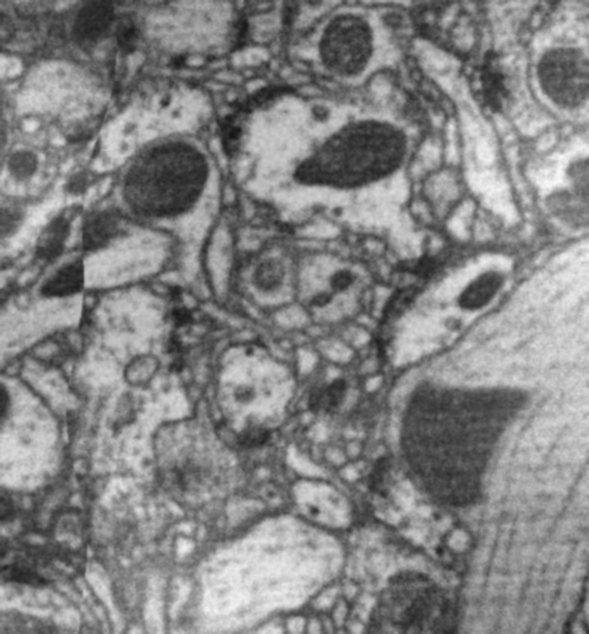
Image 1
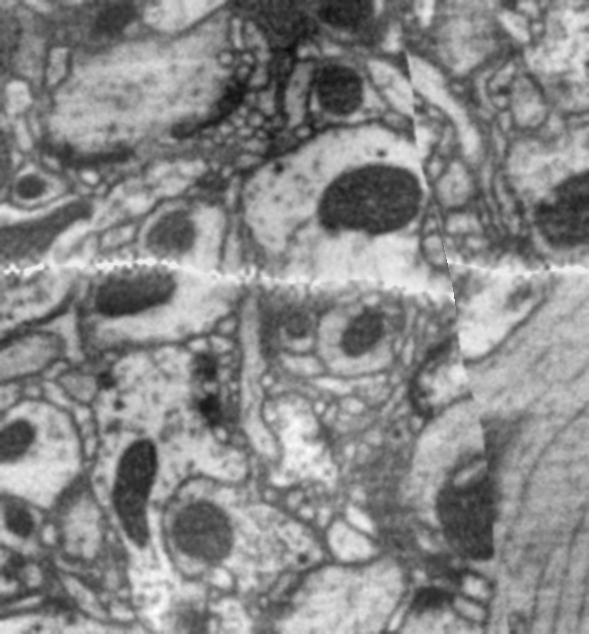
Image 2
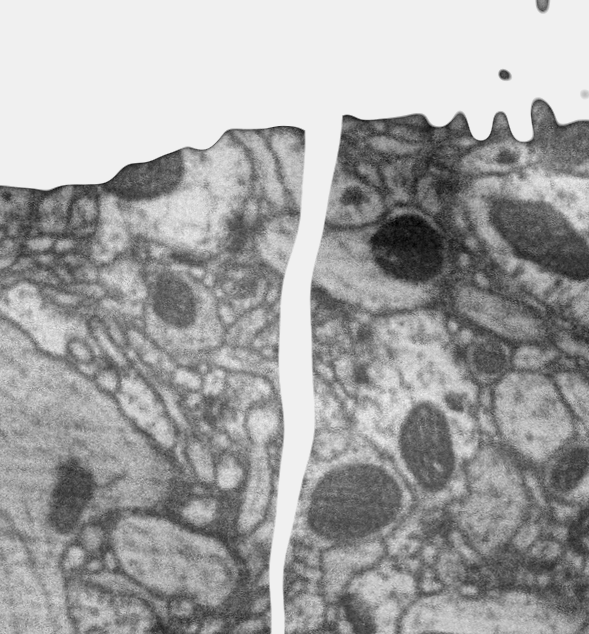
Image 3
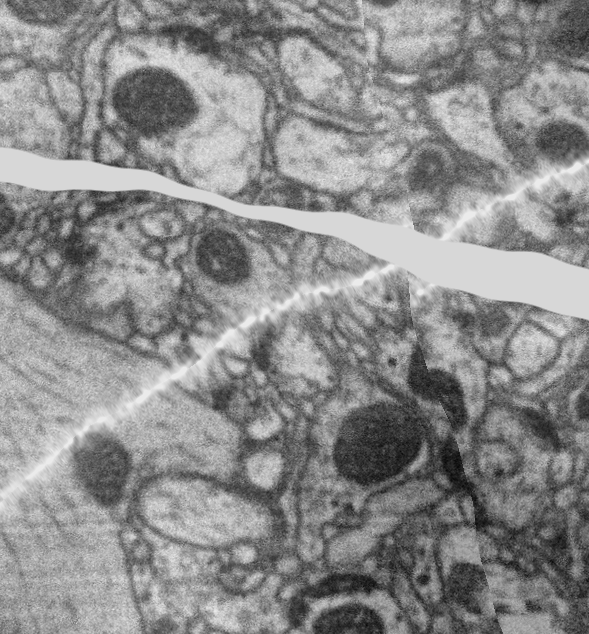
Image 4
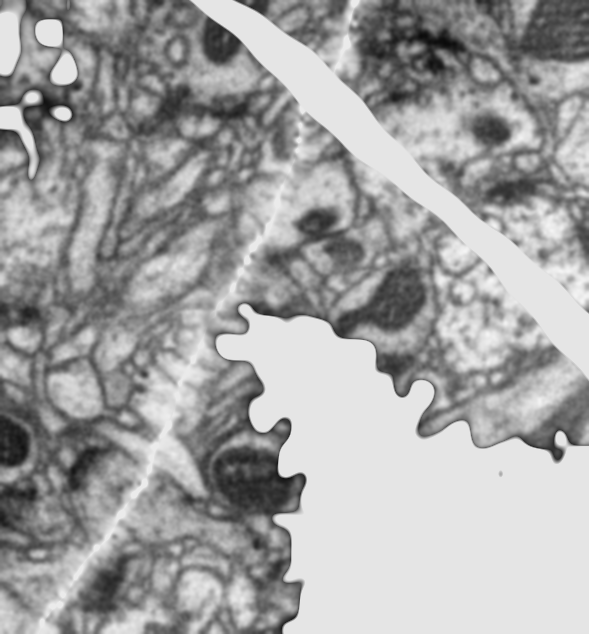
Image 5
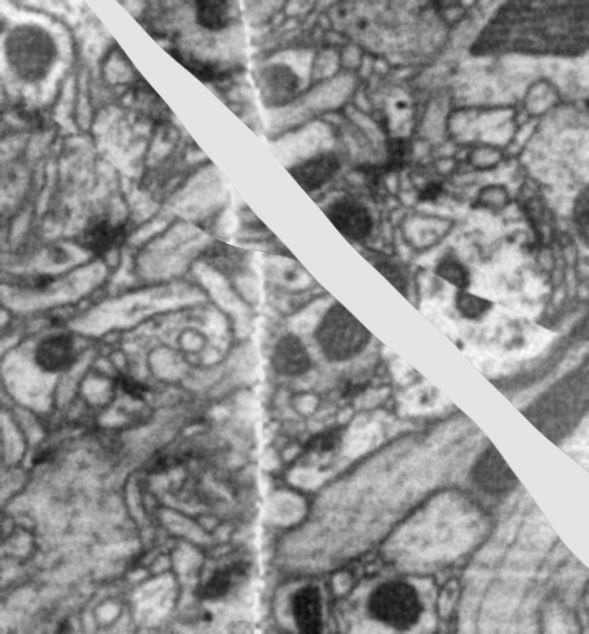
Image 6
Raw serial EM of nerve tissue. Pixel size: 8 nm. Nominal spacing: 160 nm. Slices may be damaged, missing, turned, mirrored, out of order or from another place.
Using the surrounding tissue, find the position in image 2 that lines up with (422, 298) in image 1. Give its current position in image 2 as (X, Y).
(453, 349)

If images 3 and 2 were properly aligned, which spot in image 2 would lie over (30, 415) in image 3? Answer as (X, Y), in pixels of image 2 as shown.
(499, 413)

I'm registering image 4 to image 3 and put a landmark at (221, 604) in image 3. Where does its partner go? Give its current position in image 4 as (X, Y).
(282, 560)

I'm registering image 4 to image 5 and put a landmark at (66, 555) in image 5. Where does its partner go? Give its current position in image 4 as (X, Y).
(575, 519)

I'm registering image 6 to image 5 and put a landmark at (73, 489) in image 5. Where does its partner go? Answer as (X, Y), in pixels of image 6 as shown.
(22, 492)

